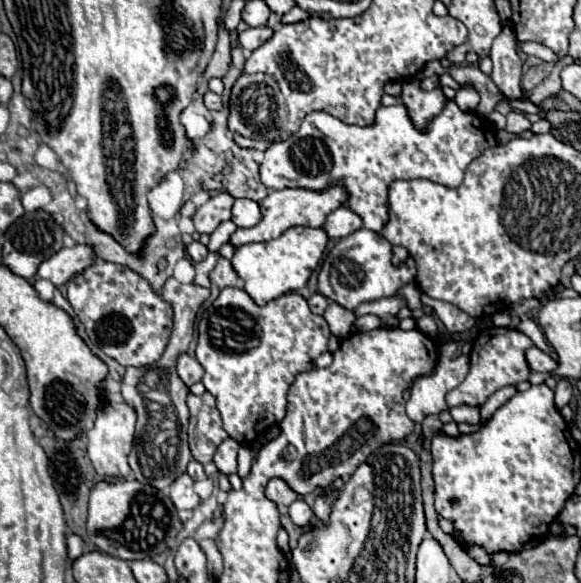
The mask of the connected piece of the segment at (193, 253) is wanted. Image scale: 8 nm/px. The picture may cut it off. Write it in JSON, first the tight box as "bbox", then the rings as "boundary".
{"bbox":[187,240,207,262],"boundary":[[[197,240],[187,246],[187,252],[189,252],[189,256],[191,256],[195,262],[201,262],[201,260],[207,258],[207,246],[203,246],[203,244],[197,242]]]}

